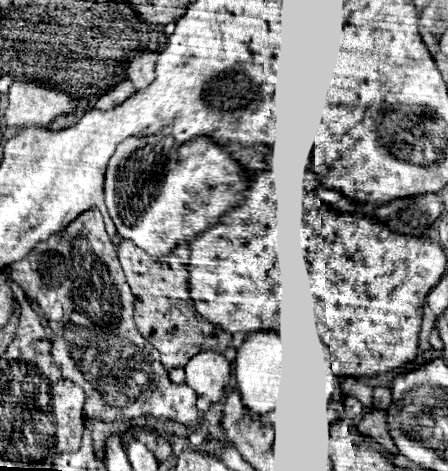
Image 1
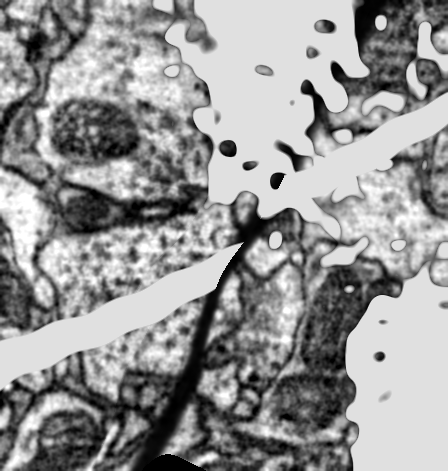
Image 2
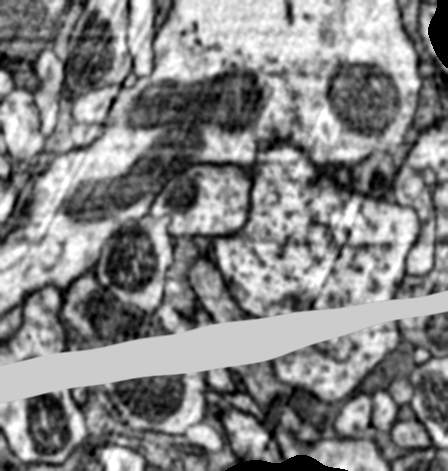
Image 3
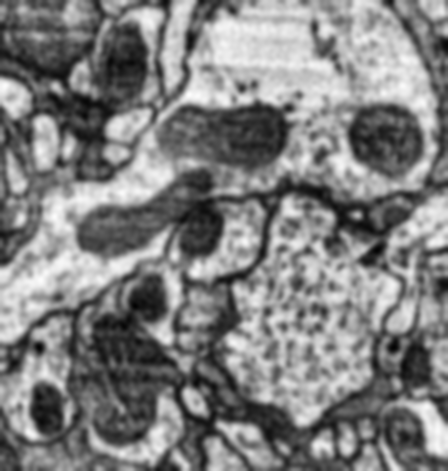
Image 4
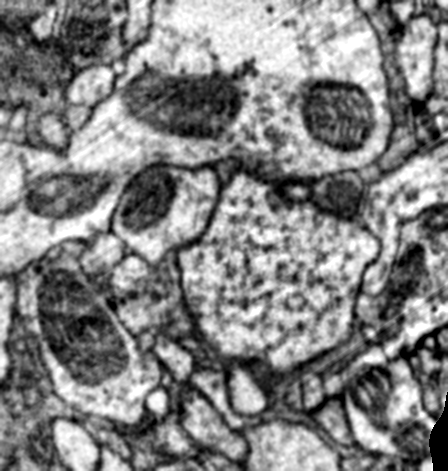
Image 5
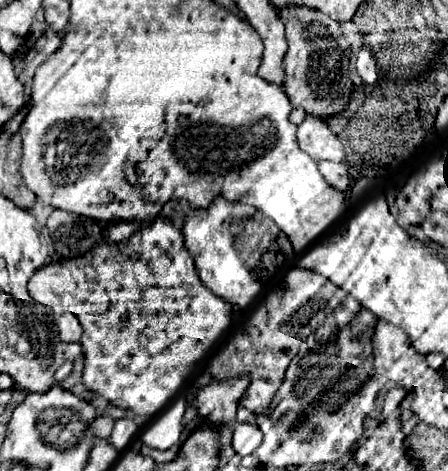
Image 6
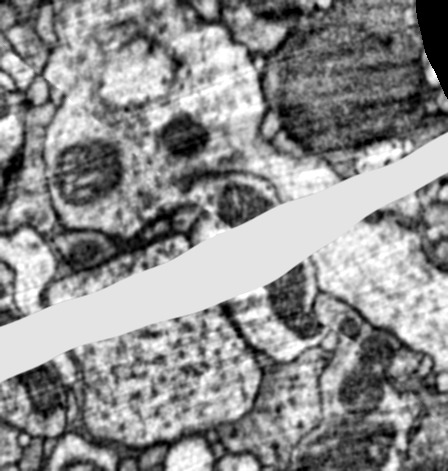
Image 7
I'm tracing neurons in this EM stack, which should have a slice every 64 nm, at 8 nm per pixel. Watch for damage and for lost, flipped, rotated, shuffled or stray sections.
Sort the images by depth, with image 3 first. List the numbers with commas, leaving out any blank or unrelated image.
3, 4, 5, 6, 2, 1, 7

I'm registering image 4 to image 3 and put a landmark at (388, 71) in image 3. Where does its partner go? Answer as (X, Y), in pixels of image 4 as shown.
(414, 114)

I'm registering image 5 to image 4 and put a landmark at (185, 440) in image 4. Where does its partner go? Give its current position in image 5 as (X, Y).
(155, 388)

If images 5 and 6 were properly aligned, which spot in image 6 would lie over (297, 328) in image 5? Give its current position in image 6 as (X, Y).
(139, 379)

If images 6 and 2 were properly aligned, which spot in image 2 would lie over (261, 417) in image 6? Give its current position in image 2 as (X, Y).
(264, 389)

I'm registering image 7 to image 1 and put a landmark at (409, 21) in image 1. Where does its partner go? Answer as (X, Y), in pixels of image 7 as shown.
(56, 41)

